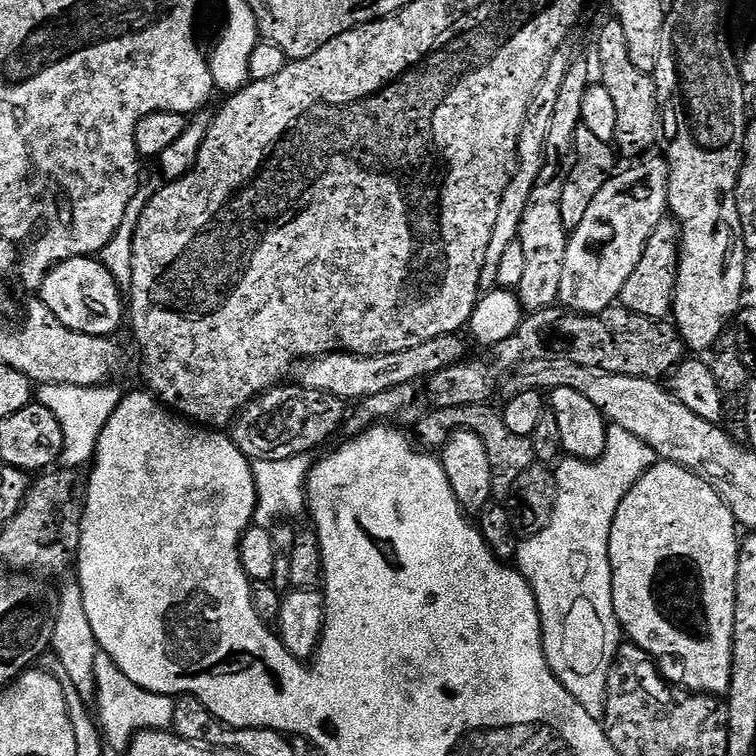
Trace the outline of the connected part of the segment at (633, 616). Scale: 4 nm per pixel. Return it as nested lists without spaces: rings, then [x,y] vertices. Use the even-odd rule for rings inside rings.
[[[657,462],[652,469],[640,479],[622,498],[622,506],[618,506],[618,514],[614,514],[614,526],[610,530],[610,566],[612,567],[612,597],[614,598],[614,614],[618,618],[623,635],[631,643],[636,644],[649,657],[673,656],[684,663],[683,687],[697,694],[724,694],[730,686],[732,673],[732,639],[736,625],[736,579],[738,578],[738,554],[741,537],[736,536],[738,525],[734,514],[726,506],[726,502],[708,482],[681,464]]]

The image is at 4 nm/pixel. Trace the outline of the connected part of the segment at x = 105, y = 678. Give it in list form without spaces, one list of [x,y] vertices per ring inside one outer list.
[[[104,653],[95,658],[95,701],[98,704],[98,719],[101,731],[116,740],[124,736],[131,737],[135,732],[159,731],[167,729],[173,720],[175,701],[173,697],[154,694],[152,691],[142,690],[140,686],[126,678],[122,670],[118,669],[113,660]]]

